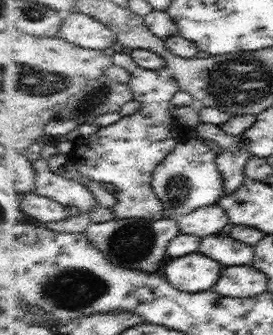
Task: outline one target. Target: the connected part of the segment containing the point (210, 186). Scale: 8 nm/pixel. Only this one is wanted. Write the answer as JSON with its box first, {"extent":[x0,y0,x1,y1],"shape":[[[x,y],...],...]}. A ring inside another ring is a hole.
{"extent":[154,138,227,220],"shape":[[[191,138],[179,143],[177,150],[156,170],[154,187],[165,203],[167,218],[179,220],[201,208],[210,207],[221,201],[227,193],[225,176],[219,168],[219,155],[209,143],[200,138]]]}

